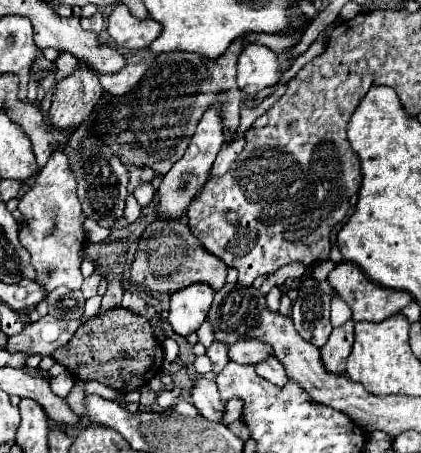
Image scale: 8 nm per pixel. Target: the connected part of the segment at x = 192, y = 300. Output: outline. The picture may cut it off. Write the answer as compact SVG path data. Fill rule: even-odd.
M192 284L180 292L170 296L170 310L168 310L168 324L172 330L186 338L192 332L198 332L206 314L210 310L214 298L214 290L206 284Z

